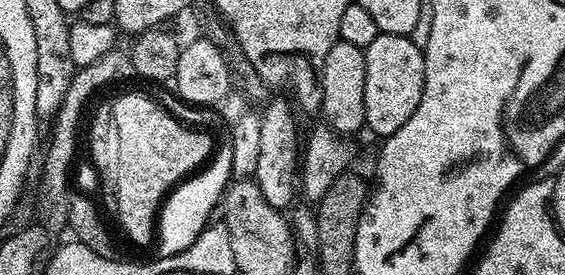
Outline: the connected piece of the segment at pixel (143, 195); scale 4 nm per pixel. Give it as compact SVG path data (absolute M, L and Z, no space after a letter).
M128 92L117 100L111 101L115 113L116 124L122 129L122 143L120 147L120 220L121 228L136 244L150 245L157 239L157 219L165 197L185 177L191 176L213 155L214 140L211 140L207 131L199 127L191 127L177 120L166 109L157 104L151 95L143 96L140 92Z

